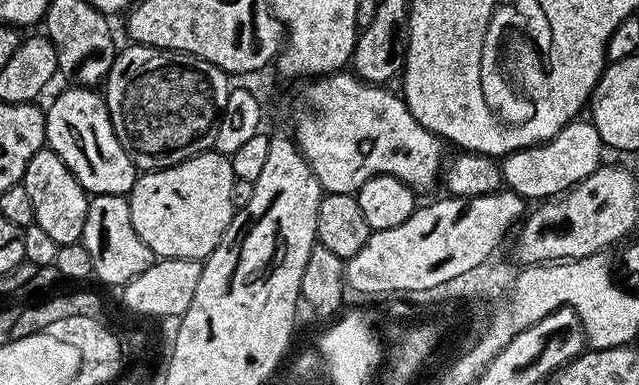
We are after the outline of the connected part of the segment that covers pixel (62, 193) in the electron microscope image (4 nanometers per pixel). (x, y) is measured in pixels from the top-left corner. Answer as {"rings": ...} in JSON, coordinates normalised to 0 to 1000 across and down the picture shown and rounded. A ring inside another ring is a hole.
{"rings":[[[69,384],[44,416],[44,436],[38,447],[33,475],[44,488],[44,512],[50,519],[50,551],[53,553],[53,587],[66,595],[72,618],[85,626],[86,642],[105,639],[114,629],[128,626],[131,603],[131,571],[141,538],[138,496],[119,468],[119,457],[88,405],[88,395]]]}

